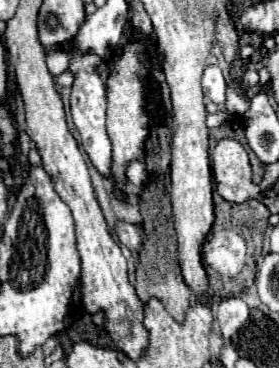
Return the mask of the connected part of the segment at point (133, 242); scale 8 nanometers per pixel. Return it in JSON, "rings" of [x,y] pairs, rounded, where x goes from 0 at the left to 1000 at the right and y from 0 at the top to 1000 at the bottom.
{"rings":[[[419,595],[412,601],[412,639],[419,639],[427,660],[455,666],[477,688],[491,688],[505,677],[505,655],[513,655],[513,622],[505,617],[484,617],[455,601]]]}

